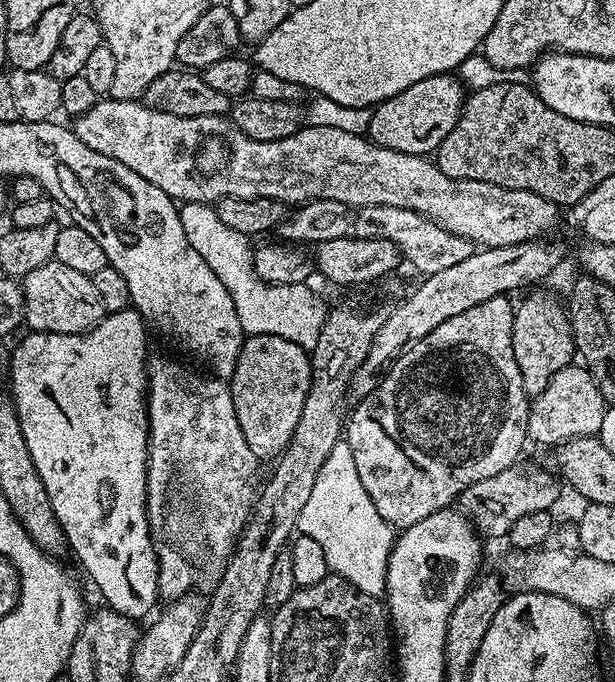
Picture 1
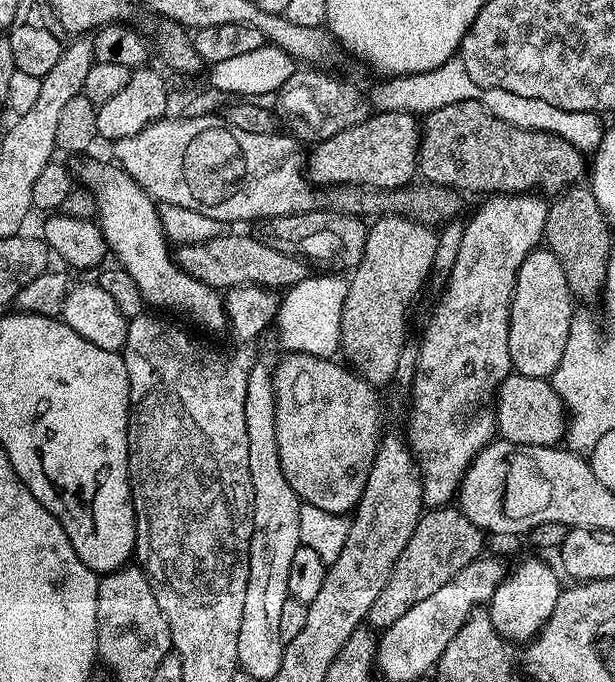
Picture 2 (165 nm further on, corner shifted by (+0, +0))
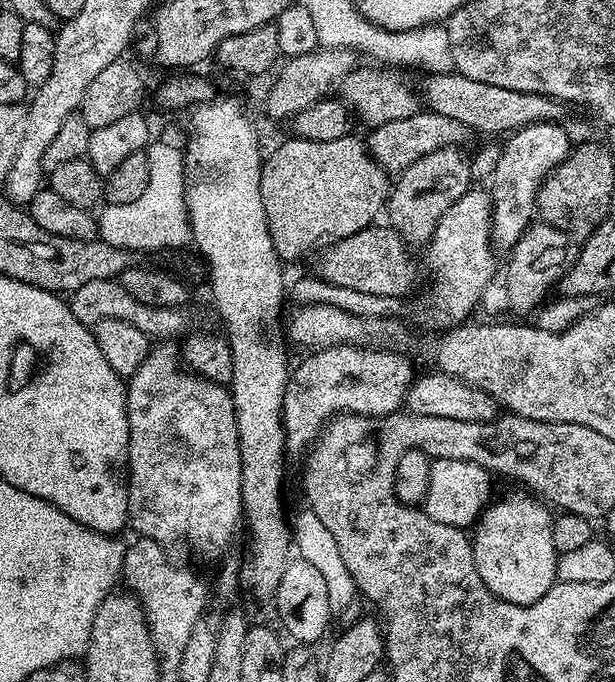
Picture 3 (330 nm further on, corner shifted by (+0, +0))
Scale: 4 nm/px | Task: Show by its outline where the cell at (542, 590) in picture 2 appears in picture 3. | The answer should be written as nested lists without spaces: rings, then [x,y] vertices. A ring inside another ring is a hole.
[[[520,492],[497,499],[490,510],[481,512],[474,525],[476,533],[471,533],[470,539],[474,566],[485,586],[506,602],[529,604],[538,602],[557,583],[558,553],[550,542],[553,513],[535,495]]]

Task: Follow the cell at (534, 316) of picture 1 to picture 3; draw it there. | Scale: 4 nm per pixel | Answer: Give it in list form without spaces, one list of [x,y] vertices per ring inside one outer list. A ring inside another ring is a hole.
[[[543,222],[529,224],[507,257],[508,277],[504,288],[508,291],[509,306],[516,312],[535,313],[549,299],[548,291],[559,285],[573,259],[573,241],[562,230]]]

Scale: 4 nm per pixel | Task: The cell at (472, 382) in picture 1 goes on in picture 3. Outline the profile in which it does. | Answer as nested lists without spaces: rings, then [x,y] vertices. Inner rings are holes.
[[[560,122],[527,124],[505,140],[508,141],[502,144],[498,166],[490,179],[492,246],[500,254],[511,253],[518,238],[522,238],[529,224],[533,223],[540,183],[568,157],[574,147],[567,127]]]

